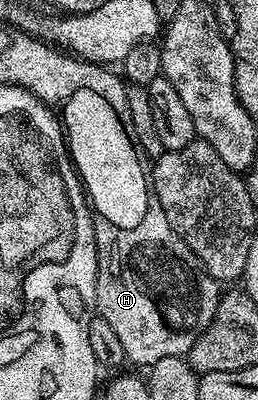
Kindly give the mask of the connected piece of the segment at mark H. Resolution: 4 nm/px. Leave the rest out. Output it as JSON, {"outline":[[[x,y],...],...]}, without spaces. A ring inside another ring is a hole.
{"outline":[[[81,87],[69,97],[61,107],[61,124],[67,138],[67,151],[75,165],[75,172],[83,183],[83,188],[93,206],[94,212],[102,219],[95,221],[95,246],[99,256],[97,267],[97,283],[95,284],[95,309],[98,316],[113,327],[121,347],[125,347],[125,355],[130,364],[149,367],[157,363],[157,359],[182,357],[197,343],[197,339],[209,327],[213,315],[217,311],[217,303],[221,296],[220,282],[215,281],[203,270],[203,265],[189,251],[189,247],[173,231],[173,227],[157,229],[147,235],[143,243],[125,243],[125,229],[137,227],[143,219],[151,219],[151,215],[159,215],[161,203],[157,195],[143,195],[153,188],[151,174],[145,174],[141,181],[123,181],[121,177],[121,151],[131,151],[137,144],[133,119],[129,119],[128,103],[121,103],[121,111],[115,107],[107,107],[107,103],[93,103],[95,97],[89,97],[87,103],[81,103]],[[135,205],[133,217],[129,217],[129,207]]]}

